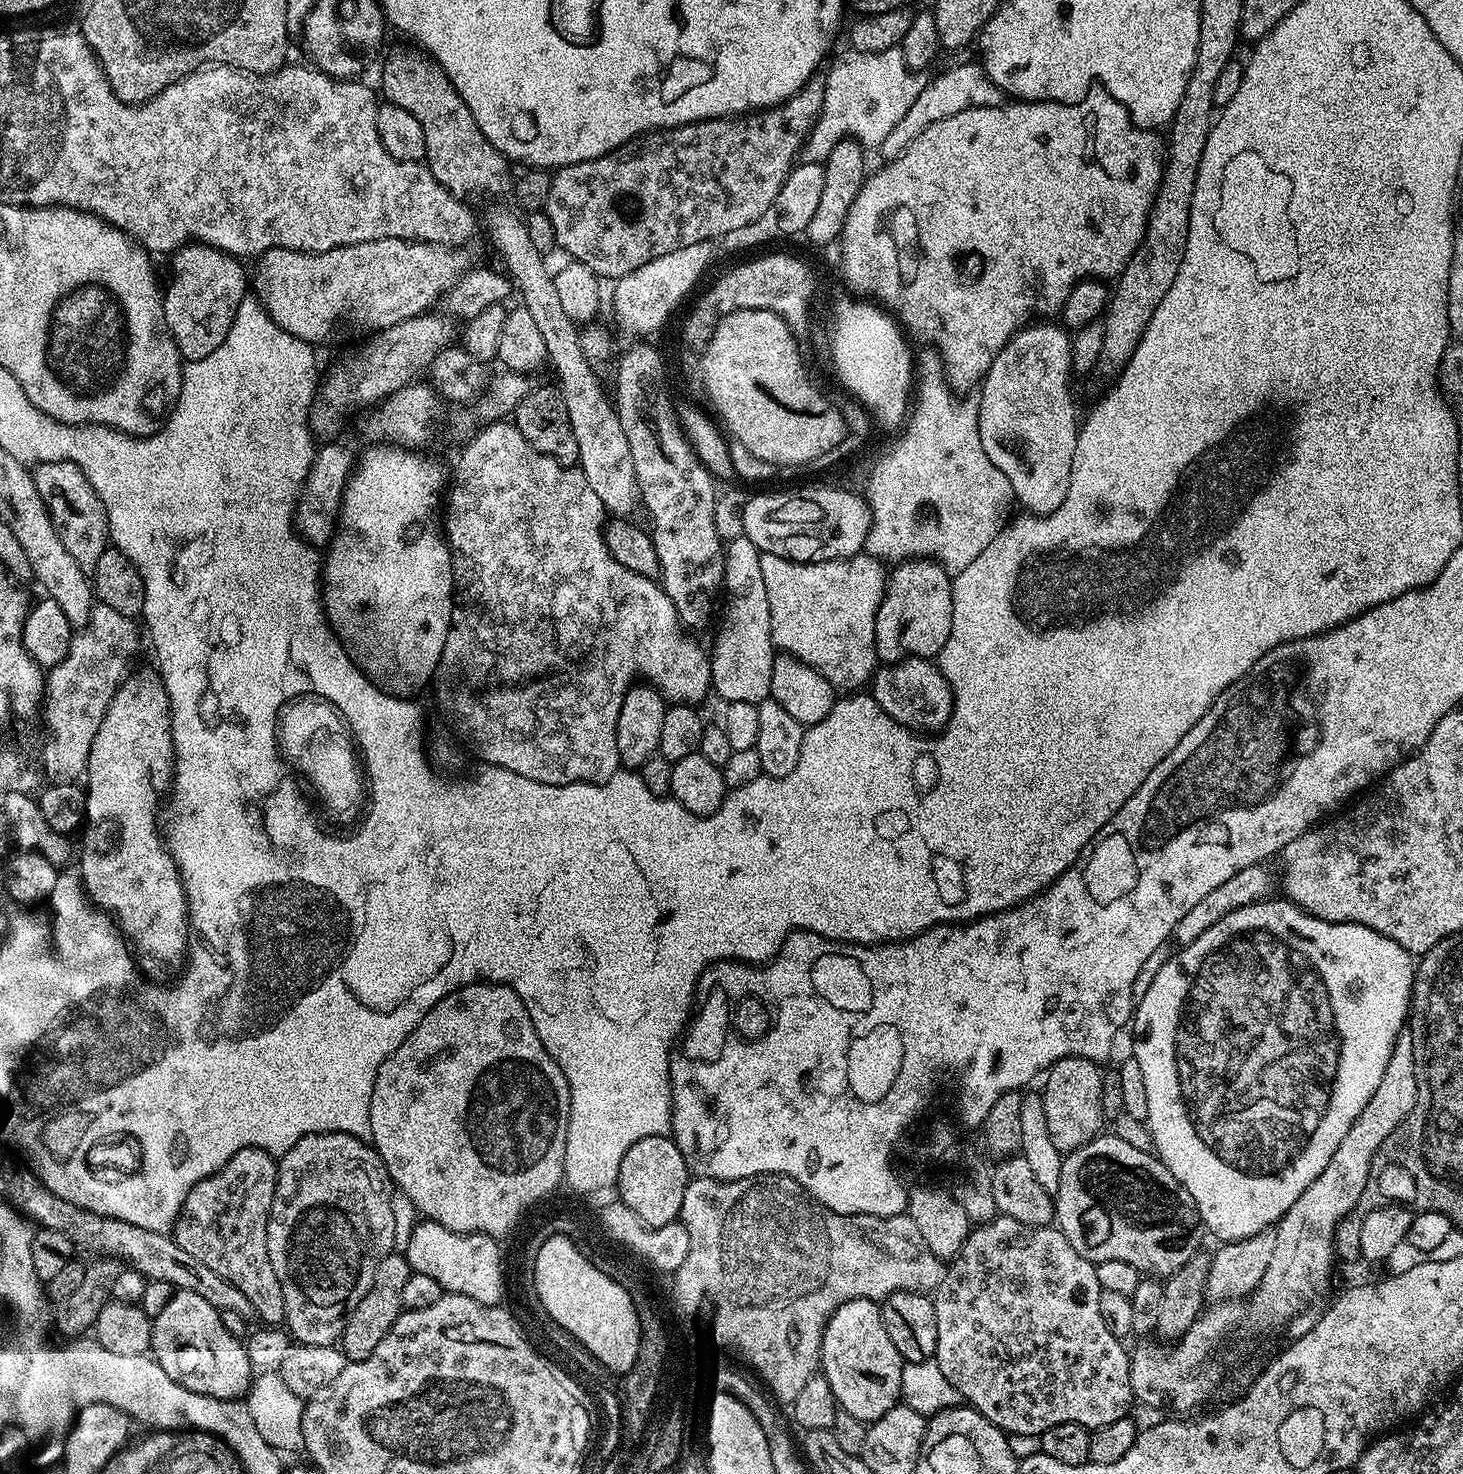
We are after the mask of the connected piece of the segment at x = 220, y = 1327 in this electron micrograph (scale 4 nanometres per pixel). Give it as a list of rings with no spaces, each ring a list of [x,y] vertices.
[[[173,1291],[162,1314],[152,1321],[150,1355],[174,1382],[186,1386],[186,1390],[220,1400],[239,1399],[252,1385],[254,1367],[247,1356],[245,1341],[226,1330],[220,1314],[198,1294]]]

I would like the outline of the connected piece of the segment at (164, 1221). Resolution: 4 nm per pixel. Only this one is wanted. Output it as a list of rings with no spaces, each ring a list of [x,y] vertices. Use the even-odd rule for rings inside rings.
[[[141,1142],[146,1154],[143,1169],[125,1180],[109,1180],[94,1177],[92,1184],[84,1184],[82,1192],[72,1192],[72,1203],[78,1202],[79,1208],[90,1210],[99,1216],[110,1218],[128,1218],[134,1226],[147,1227],[151,1223],[149,1216],[154,1216],[153,1227],[158,1230],[175,1229],[176,1219],[180,1217],[186,1194],[198,1182],[216,1173],[215,1170],[204,1170],[193,1156],[168,1154],[168,1148],[156,1148],[156,1142]]]

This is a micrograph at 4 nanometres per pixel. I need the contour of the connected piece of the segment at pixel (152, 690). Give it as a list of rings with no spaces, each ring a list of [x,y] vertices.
[[[144,668],[133,671],[121,682],[106,710],[106,718],[90,746],[86,769],[86,828],[96,832],[103,824],[116,824],[116,853],[113,856],[88,856],[84,860],[82,883],[97,908],[111,914],[121,933],[138,957],[138,964],[145,973],[160,976],[172,968],[189,951],[190,921],[188,895],[180,880],[180,869],[168,853],[162,832],[156,829],[156,815],[161,815],[160,795],[172,786],[176,766],[176,751],[172,737],[172,707],[168,691],[159,671]]]

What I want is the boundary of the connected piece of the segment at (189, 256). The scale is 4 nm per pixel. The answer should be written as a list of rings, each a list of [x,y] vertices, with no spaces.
[[[189,242],[171,253],[172,281],[162,292],[164,297],[164,327],[170,330],[172,342],[178,346],[185,361],[201,360],[226,339],[230,326],[250,292],[250,276],[244,273],[239,259],[212,248],[208,244]]]

